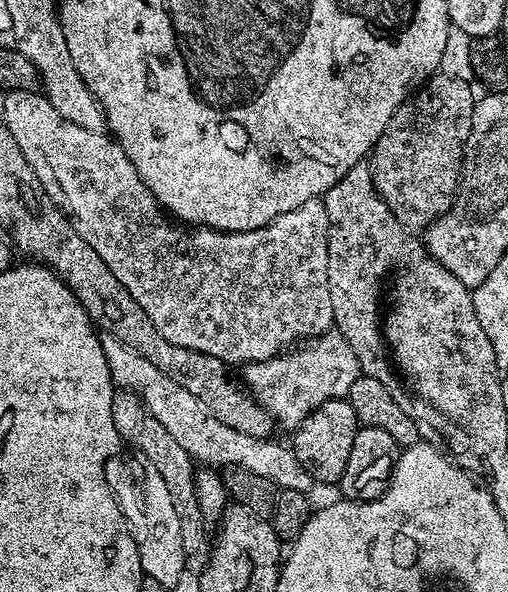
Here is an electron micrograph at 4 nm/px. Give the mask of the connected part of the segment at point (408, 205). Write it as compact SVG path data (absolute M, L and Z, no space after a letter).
M439 73L418 88L394 112L389 125L370 153L372 182L382 202L403 228L423 230L452 209L456 189L460 187L460 169L464 167L464 142L469 138L476 97L472 84Z

